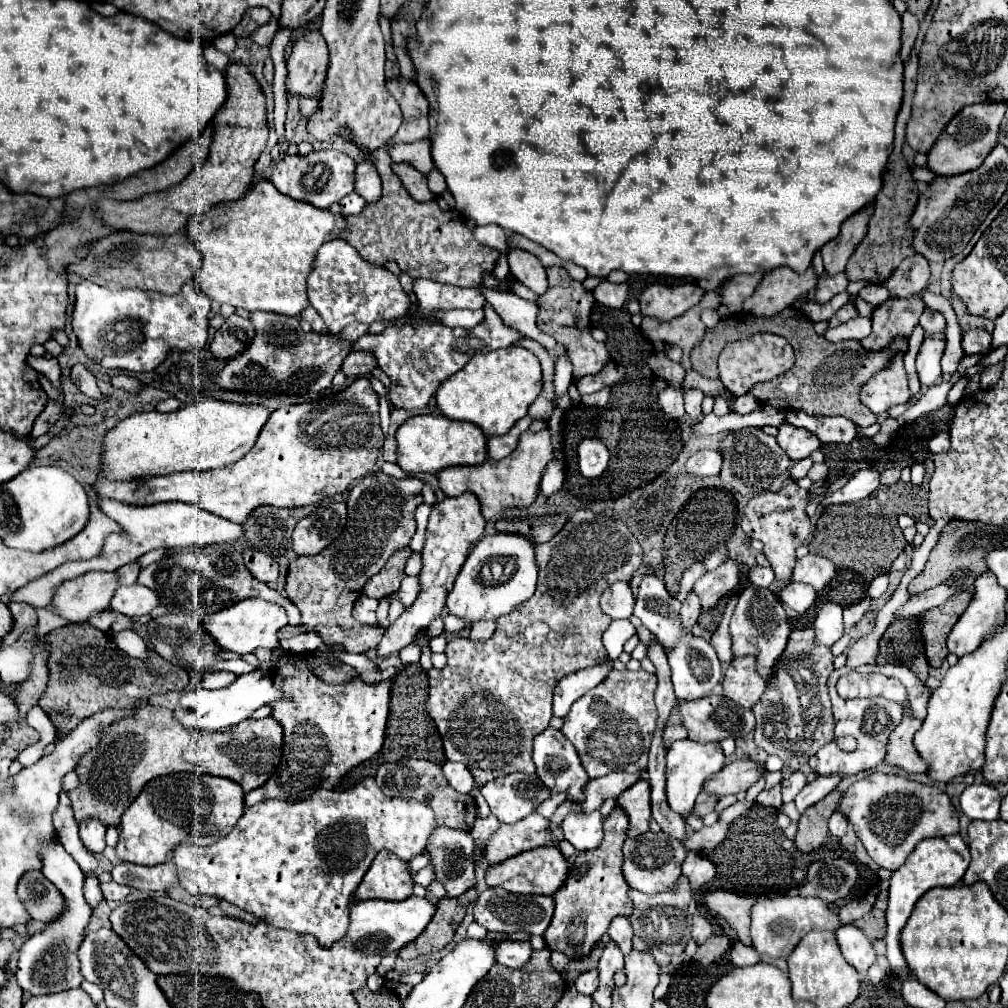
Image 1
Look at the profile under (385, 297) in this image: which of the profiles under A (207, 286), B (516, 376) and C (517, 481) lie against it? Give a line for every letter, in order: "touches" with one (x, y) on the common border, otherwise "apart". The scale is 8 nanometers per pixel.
A: touches (312, 266)
B: apart
C: apart

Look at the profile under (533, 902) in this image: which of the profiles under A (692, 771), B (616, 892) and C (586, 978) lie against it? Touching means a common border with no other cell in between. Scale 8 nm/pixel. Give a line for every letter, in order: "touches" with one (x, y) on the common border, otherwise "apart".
A: apart
B: touches (552, 915)
C: apart

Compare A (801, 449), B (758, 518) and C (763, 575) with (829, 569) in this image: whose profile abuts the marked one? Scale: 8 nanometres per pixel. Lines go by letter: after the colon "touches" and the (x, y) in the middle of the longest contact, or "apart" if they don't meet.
A: apart
B: touches (793, 570)
C: apart

